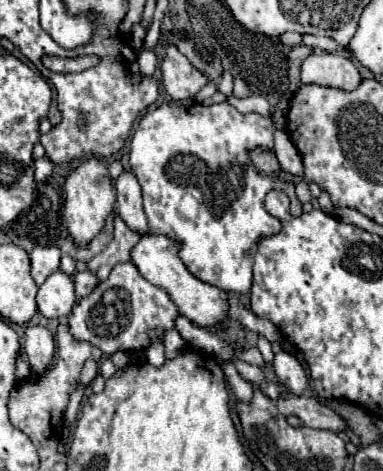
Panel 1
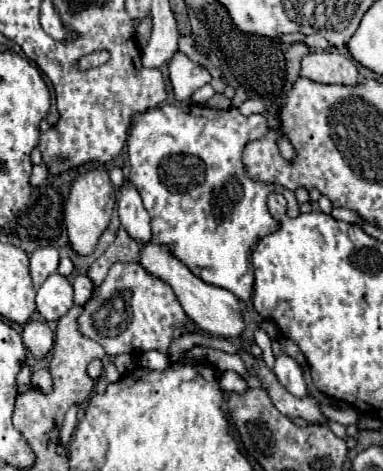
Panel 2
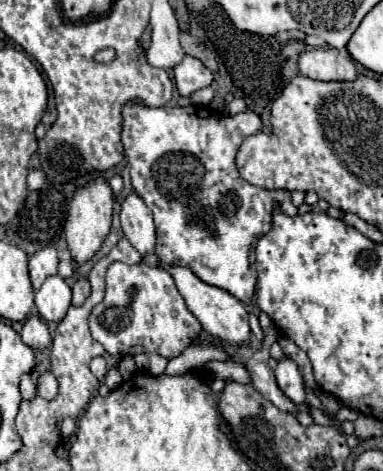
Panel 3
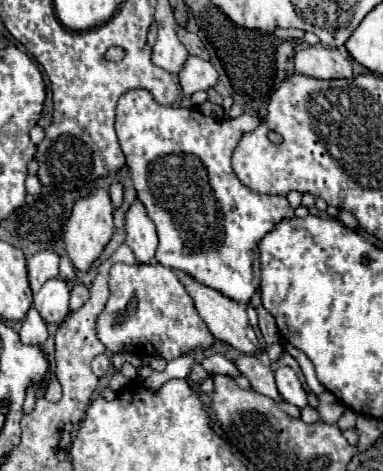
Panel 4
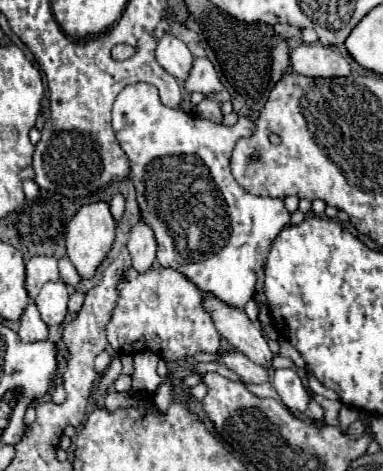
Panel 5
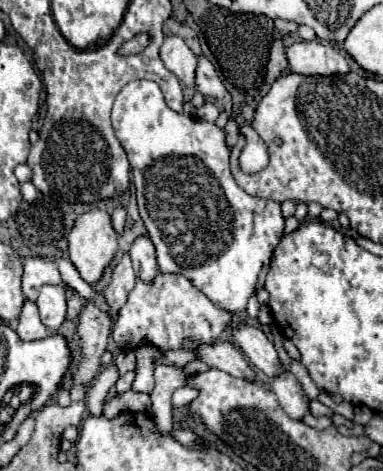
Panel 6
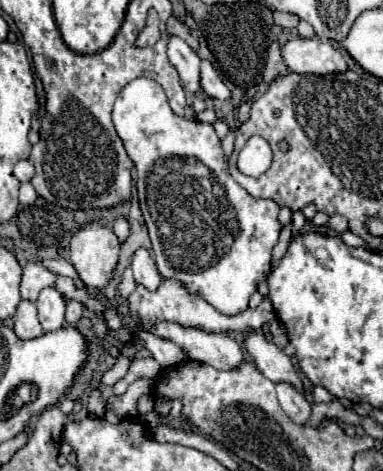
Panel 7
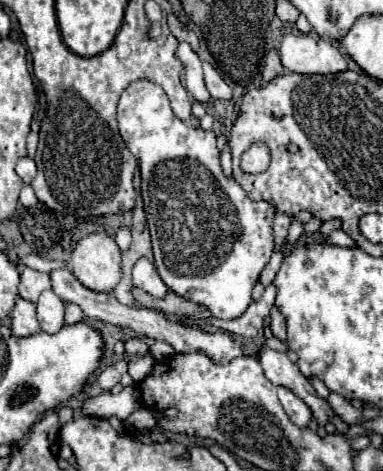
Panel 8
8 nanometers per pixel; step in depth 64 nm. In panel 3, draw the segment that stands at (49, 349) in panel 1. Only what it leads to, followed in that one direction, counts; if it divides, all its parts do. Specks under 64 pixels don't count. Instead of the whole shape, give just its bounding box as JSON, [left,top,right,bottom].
[20,314,52,350]

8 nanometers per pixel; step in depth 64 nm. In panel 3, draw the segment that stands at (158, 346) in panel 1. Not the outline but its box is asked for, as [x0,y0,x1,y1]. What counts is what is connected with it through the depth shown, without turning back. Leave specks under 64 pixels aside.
[147,353,168,375]

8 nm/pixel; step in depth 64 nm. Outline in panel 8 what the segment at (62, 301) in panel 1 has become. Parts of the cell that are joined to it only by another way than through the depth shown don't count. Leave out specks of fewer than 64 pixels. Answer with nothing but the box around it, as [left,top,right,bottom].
[36,290,64,334]

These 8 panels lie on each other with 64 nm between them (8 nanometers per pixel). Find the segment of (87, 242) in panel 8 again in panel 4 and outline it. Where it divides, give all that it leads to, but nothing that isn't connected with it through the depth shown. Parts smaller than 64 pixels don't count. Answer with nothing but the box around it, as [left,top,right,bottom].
[64,190,114,272]

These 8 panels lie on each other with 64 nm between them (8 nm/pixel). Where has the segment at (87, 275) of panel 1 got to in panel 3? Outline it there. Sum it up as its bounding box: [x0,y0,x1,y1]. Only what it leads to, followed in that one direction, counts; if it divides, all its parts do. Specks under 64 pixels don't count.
[72,278,90,306]

